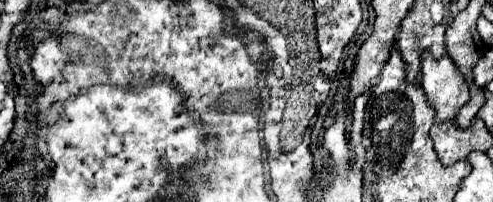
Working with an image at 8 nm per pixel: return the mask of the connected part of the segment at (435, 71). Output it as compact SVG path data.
M431 55L421 57L421 85L429 105L435 109L437 123L455 121L457 111L469 101L465 79L457 75L447 55L441 59L433 59Z

